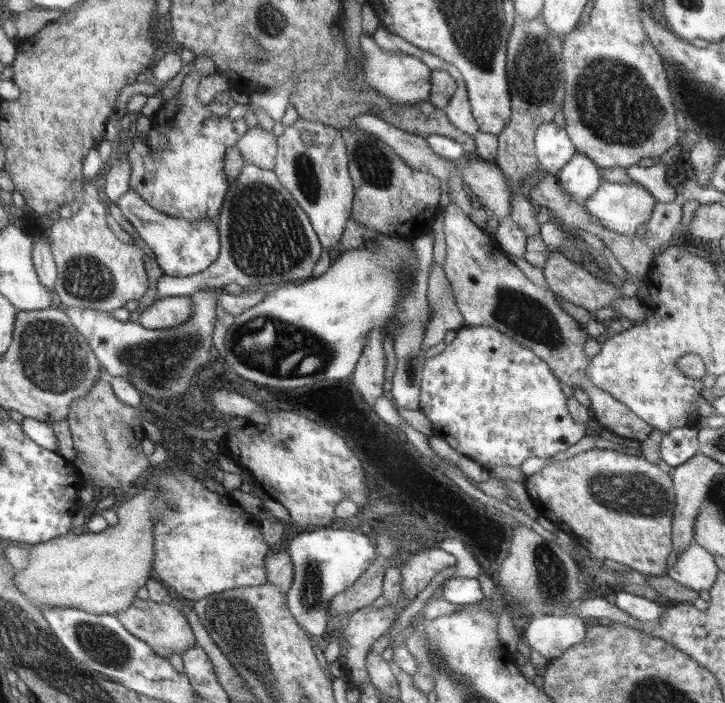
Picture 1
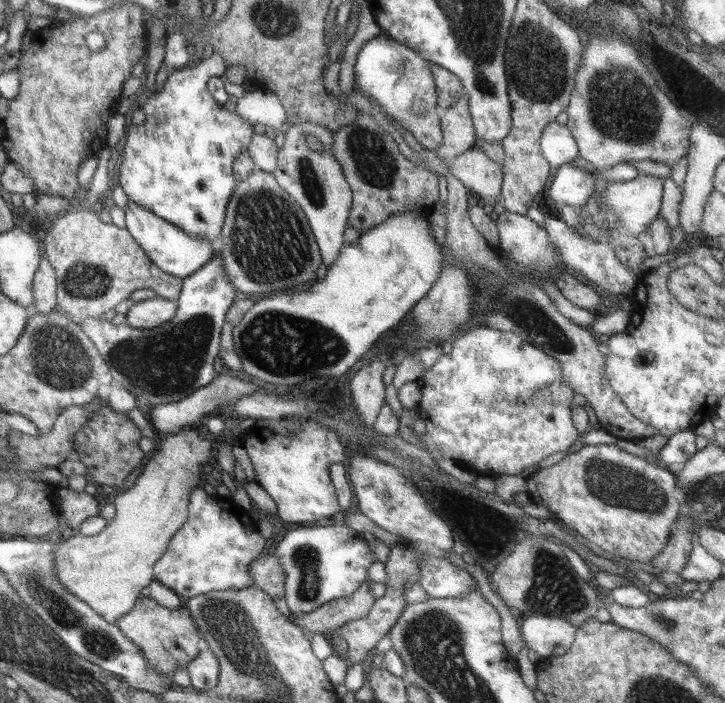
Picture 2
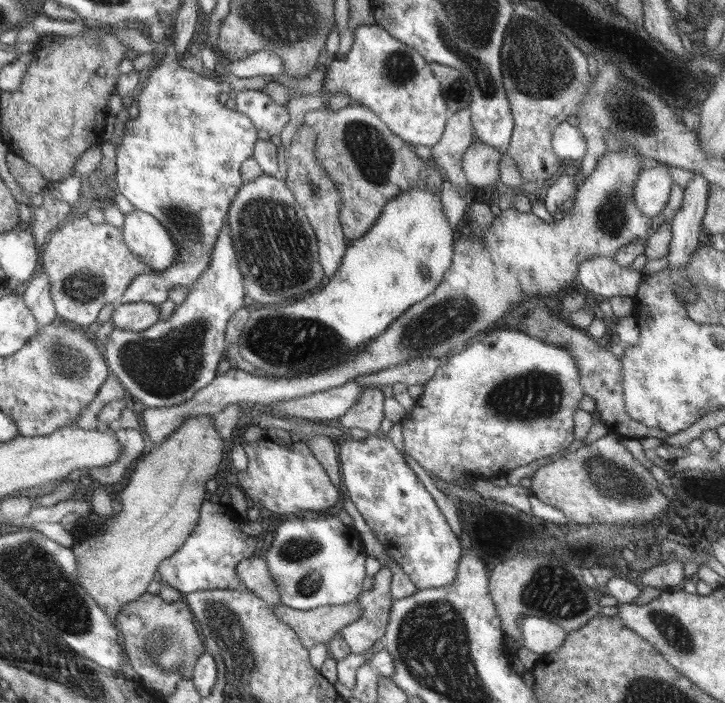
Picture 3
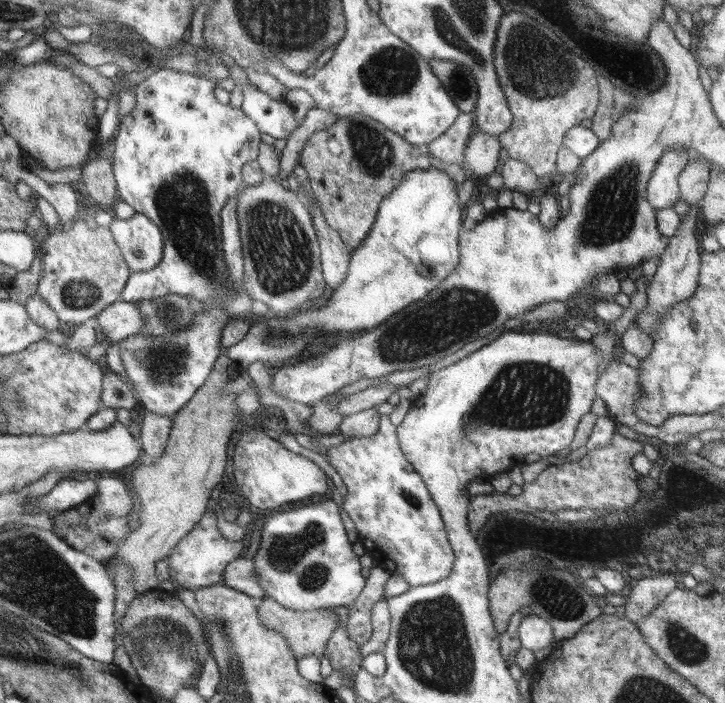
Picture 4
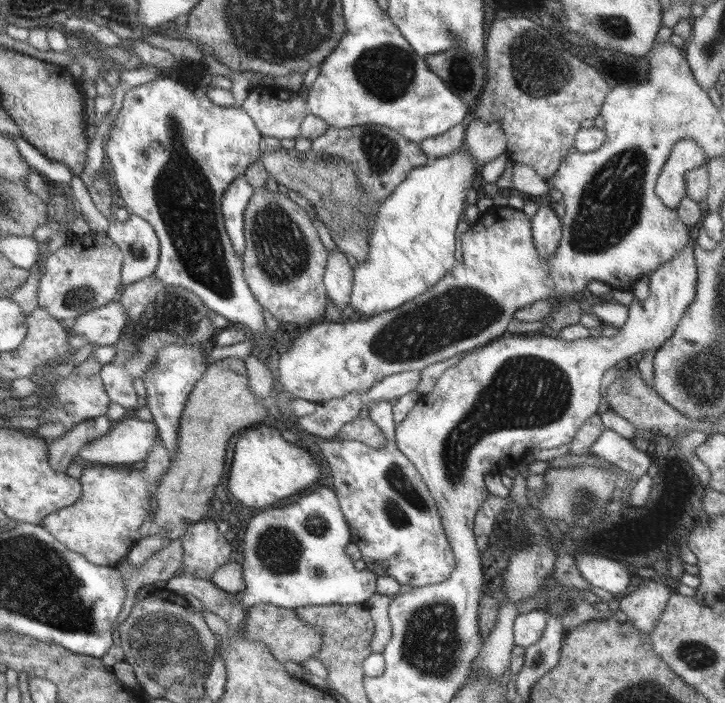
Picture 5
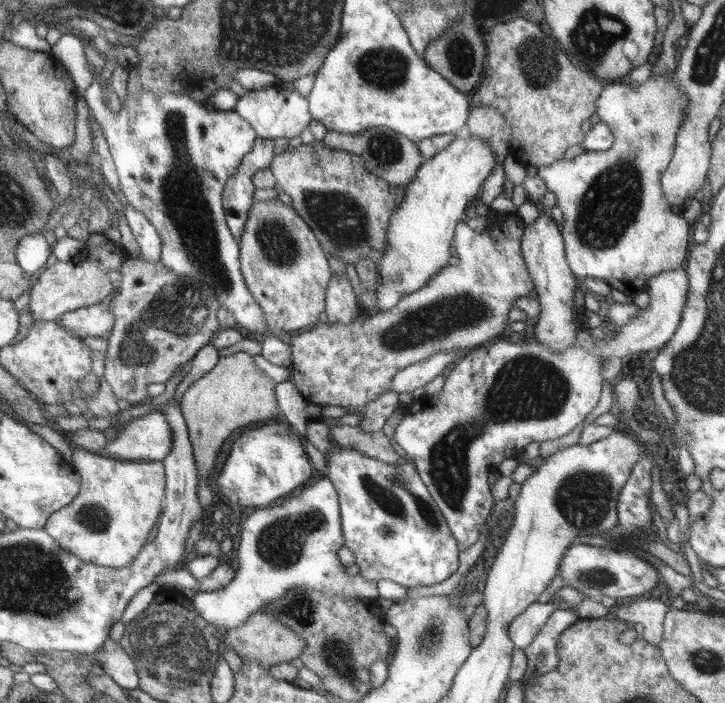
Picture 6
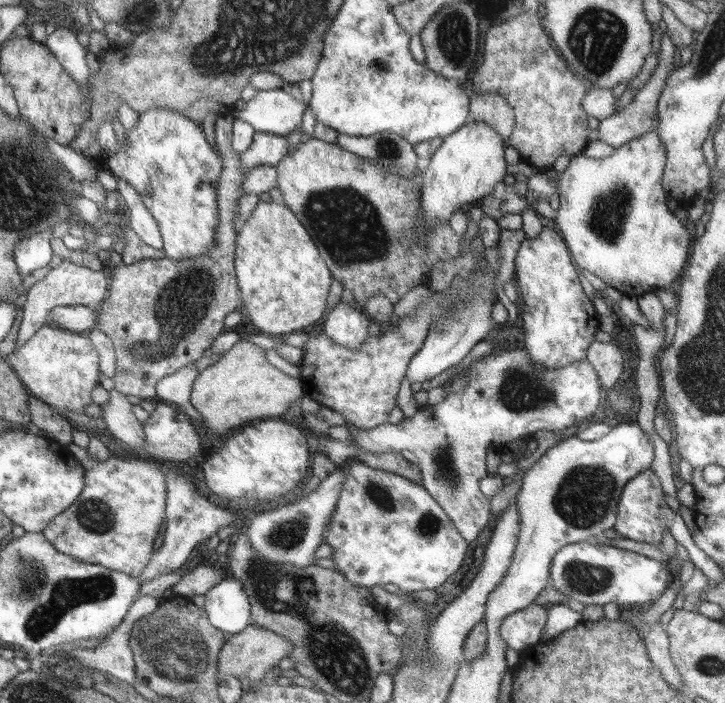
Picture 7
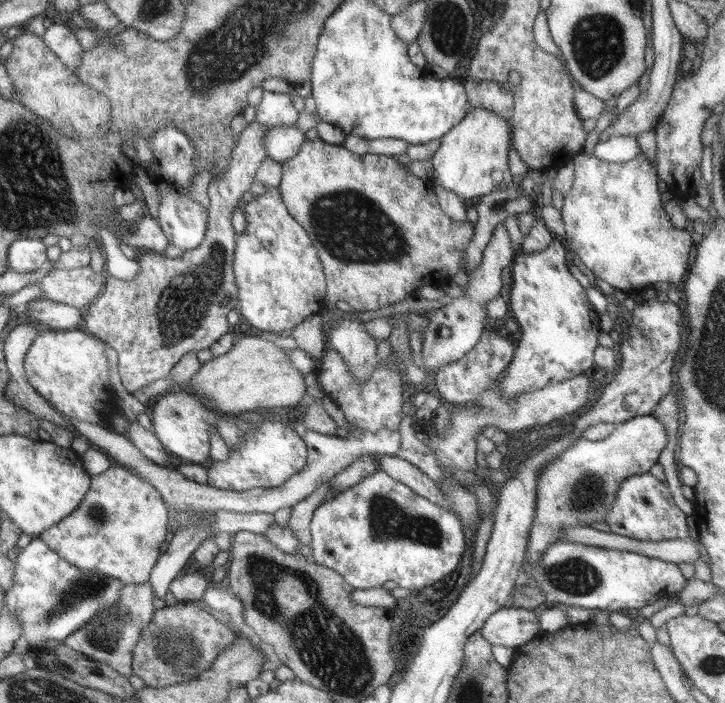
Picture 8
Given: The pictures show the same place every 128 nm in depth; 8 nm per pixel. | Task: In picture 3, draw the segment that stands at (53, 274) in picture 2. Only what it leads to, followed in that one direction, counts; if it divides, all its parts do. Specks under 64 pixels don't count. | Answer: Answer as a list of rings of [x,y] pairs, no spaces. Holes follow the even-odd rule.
[[[43,272],[25,283],[28,285],[22,299],[33,312],[34,319],[42,326],[48,326],[58,321],[57,310],[50,295],[50,281],[48,275]]]

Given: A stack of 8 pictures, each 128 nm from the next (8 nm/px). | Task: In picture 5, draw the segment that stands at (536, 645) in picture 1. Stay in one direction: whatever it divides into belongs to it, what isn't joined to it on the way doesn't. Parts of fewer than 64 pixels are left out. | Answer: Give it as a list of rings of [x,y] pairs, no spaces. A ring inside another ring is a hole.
[[[542,607],[520,614],[513,624],[516,644],[527,649],[538,642],[549,621],[549,615]]]

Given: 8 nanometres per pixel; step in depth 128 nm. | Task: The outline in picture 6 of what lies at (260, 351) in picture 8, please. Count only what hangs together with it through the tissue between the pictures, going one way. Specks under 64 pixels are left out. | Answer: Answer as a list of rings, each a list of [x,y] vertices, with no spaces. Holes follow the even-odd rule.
[[[236,352],[225,358],[220,357],[215,368],[196,380],[182,394],[179,406],[189,429],[201,479],[205,483],[212,482],[210,476],[216,472],[216,456],[220,452],[220,446],[236,428],[274,421],[279,413],[275,387],[274,380],[254,364],[253,356],[246,352]]]

